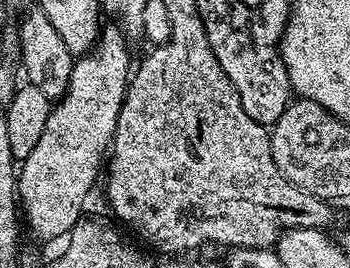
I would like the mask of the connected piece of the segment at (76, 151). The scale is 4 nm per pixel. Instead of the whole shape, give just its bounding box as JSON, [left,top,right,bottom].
[17,24,133,242]

